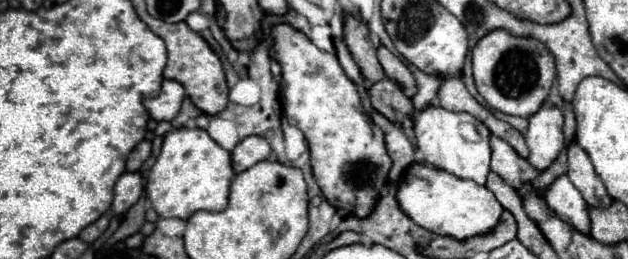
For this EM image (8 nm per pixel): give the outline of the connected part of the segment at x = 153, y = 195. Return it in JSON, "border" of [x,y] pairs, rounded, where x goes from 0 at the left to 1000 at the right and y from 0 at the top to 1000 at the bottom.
{"border":[[[274,498],[261,521],[255,598],[248,629],[242,637],[236,683],[229,691],[229,722],[236,745],[236,768],[245,799],[245,815],[255,838],[283,838],[283,846],[299,846],[306,822],[325,807],[325,815],[354,815],[363,792],[363,722],[366,699],[373,691],[369,660],[369,622],[366,591],[344,560],[325,498]]]}

